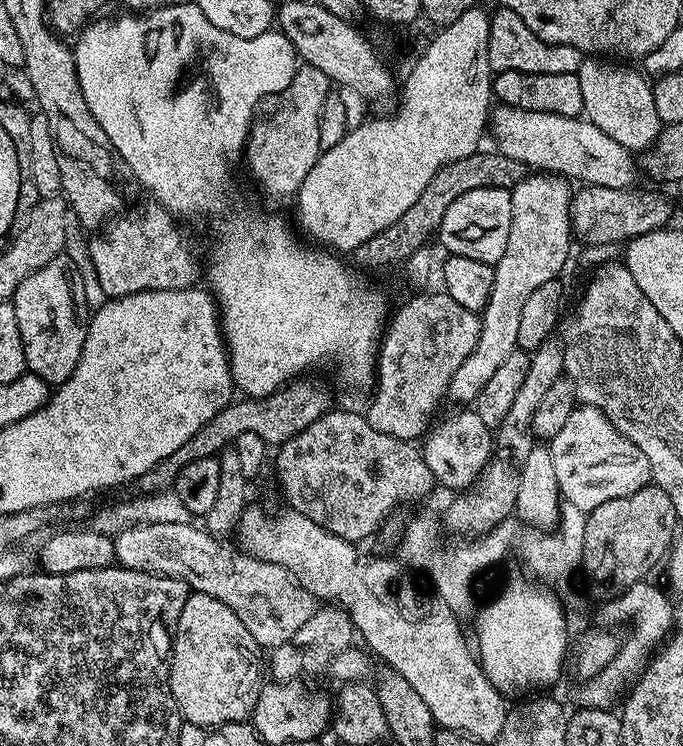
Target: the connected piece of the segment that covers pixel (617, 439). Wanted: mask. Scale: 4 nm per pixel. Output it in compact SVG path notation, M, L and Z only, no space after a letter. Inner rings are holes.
M575 408L562 430L550 437L548 448L563 503L578 506L586 514L594 506L610 502L610 498L626 498L642 490L652 480L652 466L646 454L623 437L597 408Z

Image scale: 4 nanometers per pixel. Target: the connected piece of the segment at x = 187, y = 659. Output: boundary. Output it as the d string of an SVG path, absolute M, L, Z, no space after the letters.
M201 592L189 594L174 629L172 663L168 679L172 697L181 717L187 723L201 724L209 730L222 724L239 724L247 721L254 710L254 702L258 702L260 686L266 676L265 669L264 672L260 669L260 655L262 649L258 642L254 642L254 634L246 630L242 618L238 618L238 614L230 610L230 606L218 602L218 598L210 598L210 594Z

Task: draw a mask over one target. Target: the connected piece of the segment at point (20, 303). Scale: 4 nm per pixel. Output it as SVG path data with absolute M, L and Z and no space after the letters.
M65 254L55 256L42 266L42 270L34 270L34 274L18 286L10 302L18 318L27 371L45 380L49 386L64 384L66 378L74 374L78 358L82 358L90 319L82 274L77 266Z

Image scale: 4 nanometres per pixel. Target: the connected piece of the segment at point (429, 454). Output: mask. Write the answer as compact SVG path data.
M456 410L453 416L445 418L444 424L438 424L422 440L422 455L433 481L448 488L471 489L492 460L493 429L488 428L474 410Z

